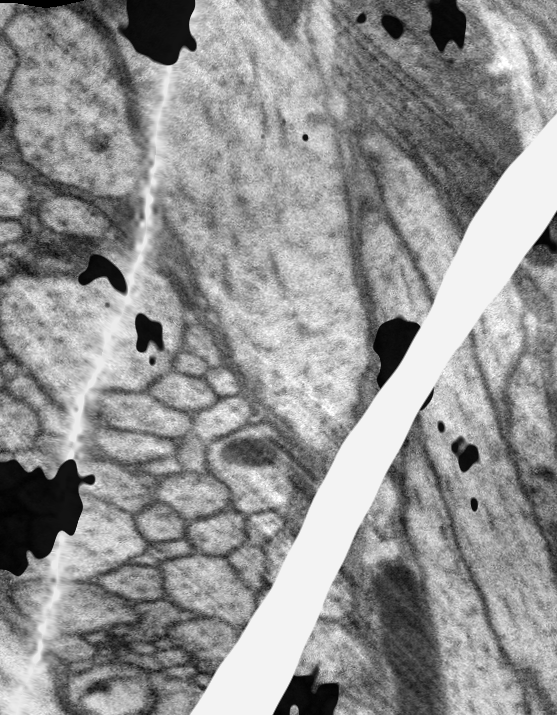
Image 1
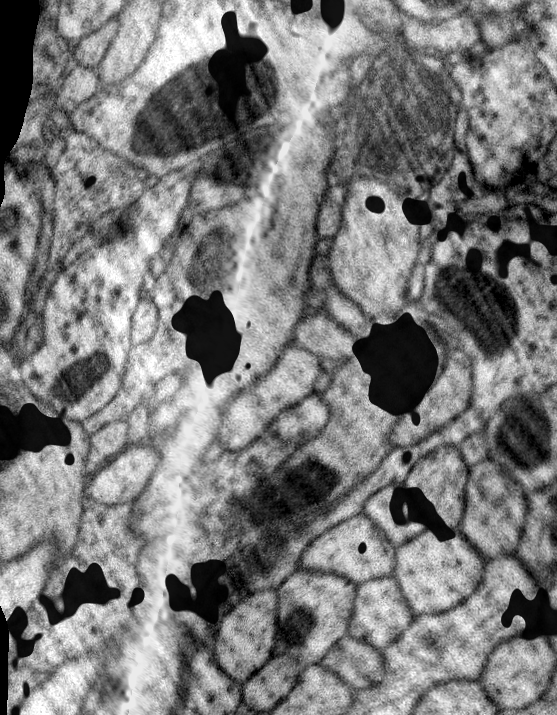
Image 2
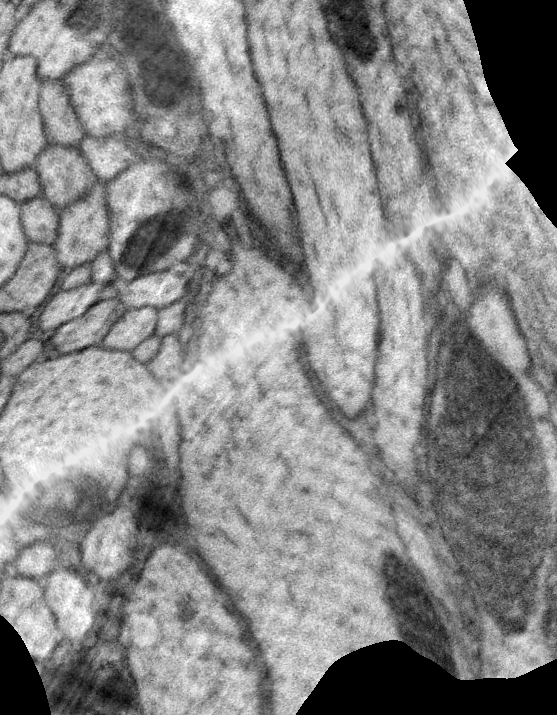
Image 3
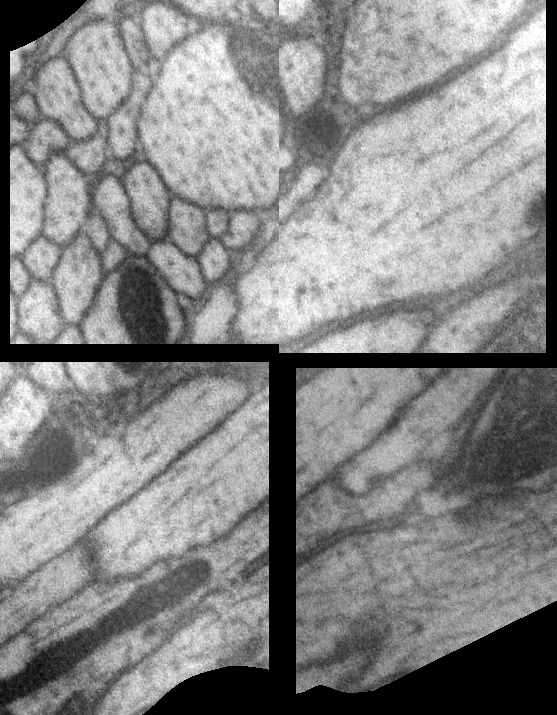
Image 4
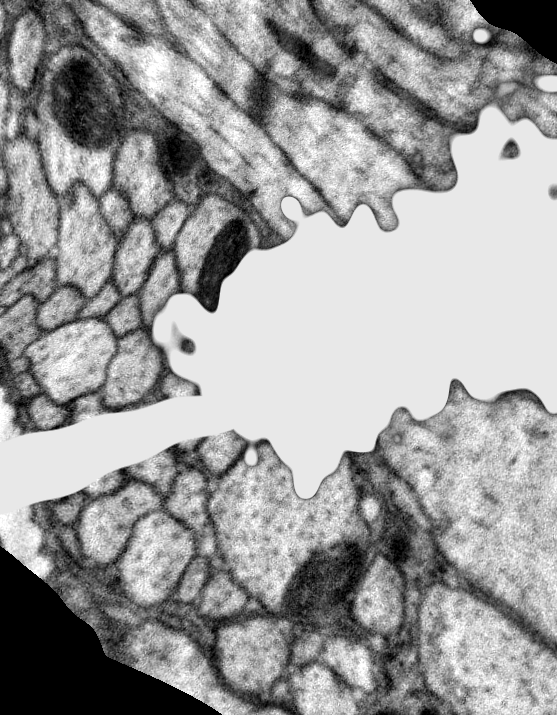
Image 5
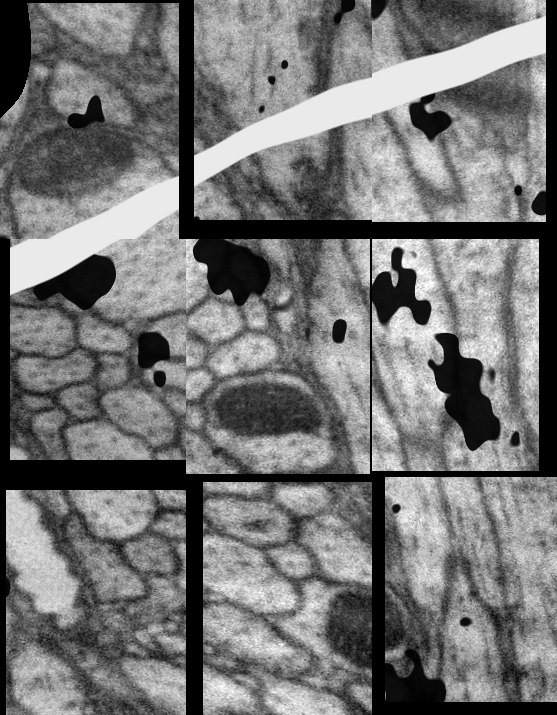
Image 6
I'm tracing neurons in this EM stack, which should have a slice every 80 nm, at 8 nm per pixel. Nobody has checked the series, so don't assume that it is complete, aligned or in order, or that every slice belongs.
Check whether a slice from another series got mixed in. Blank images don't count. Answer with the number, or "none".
2

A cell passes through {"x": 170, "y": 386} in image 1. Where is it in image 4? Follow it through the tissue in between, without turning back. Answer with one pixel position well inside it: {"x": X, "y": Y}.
{"x": 186, "y": 229}

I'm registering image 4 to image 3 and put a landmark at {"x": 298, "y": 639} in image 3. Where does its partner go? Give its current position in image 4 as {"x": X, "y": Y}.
{"x": 489, "y": 94}

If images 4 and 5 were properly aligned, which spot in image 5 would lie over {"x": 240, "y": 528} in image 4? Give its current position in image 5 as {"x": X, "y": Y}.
{"x": 357, "y": 110}

